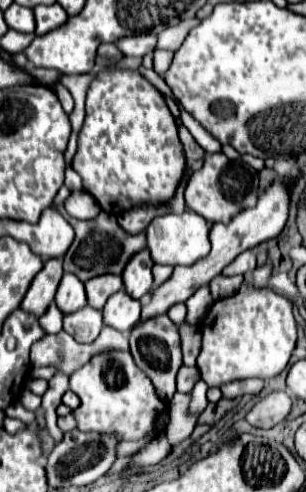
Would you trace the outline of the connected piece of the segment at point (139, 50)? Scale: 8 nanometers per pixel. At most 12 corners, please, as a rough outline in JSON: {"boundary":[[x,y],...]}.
{"boundary":[[152,33],[116,41],[128,57],[144,57],[156,49]]}

